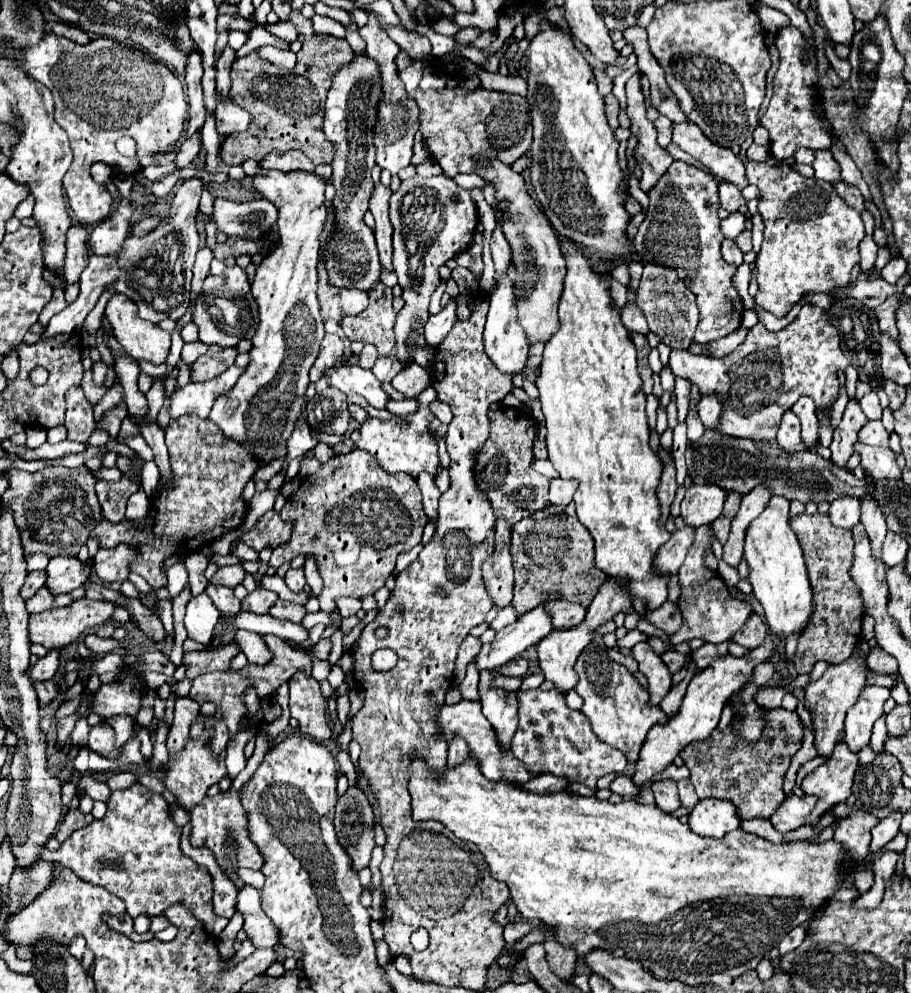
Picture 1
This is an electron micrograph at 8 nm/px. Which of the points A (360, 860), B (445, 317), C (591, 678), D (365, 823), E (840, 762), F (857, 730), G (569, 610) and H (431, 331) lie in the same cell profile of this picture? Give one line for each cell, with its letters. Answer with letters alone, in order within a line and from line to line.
A D
B H
C
E
F
G

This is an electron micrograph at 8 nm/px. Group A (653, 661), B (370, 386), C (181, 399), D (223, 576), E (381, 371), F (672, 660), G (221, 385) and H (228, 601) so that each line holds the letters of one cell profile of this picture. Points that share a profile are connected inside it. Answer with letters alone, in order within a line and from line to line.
A
B
C G
D
E
F
H

